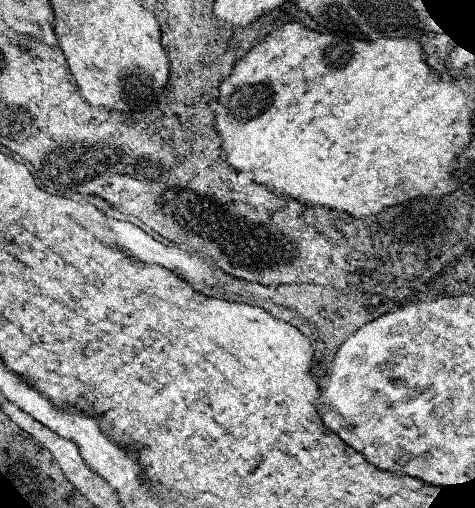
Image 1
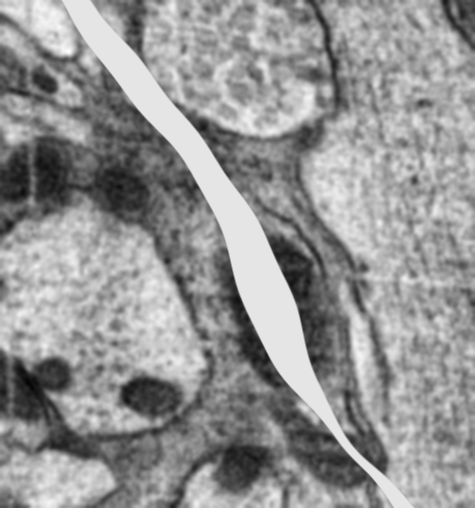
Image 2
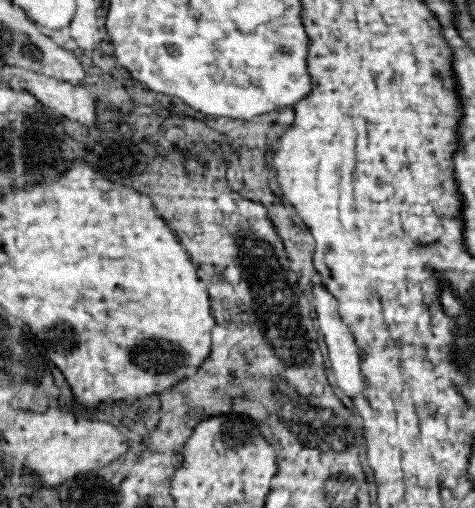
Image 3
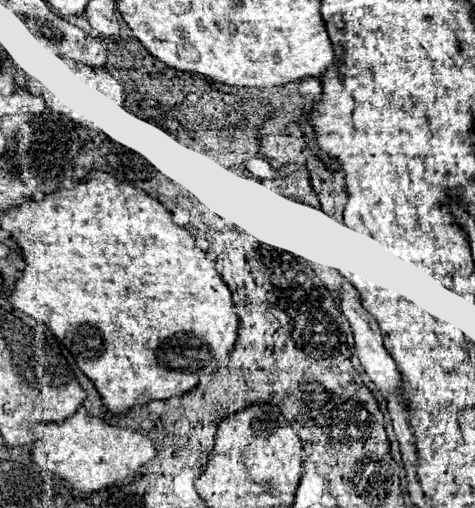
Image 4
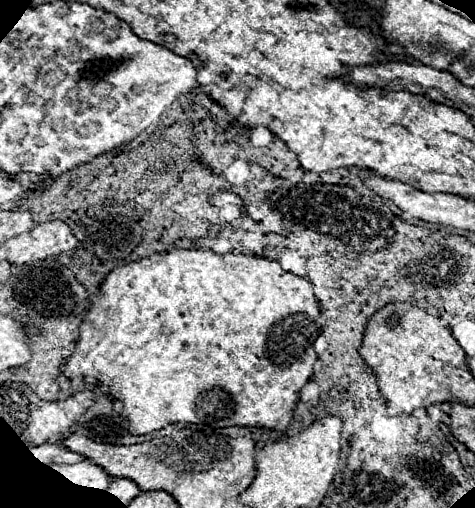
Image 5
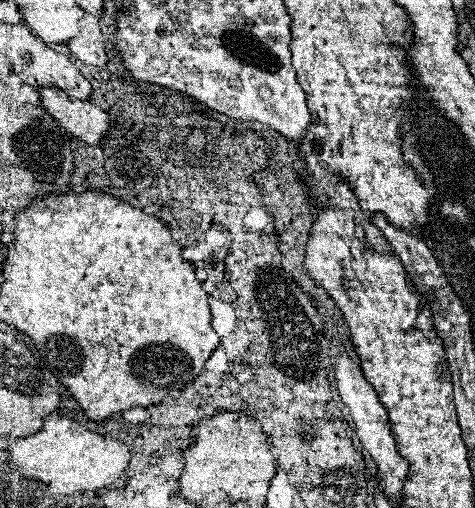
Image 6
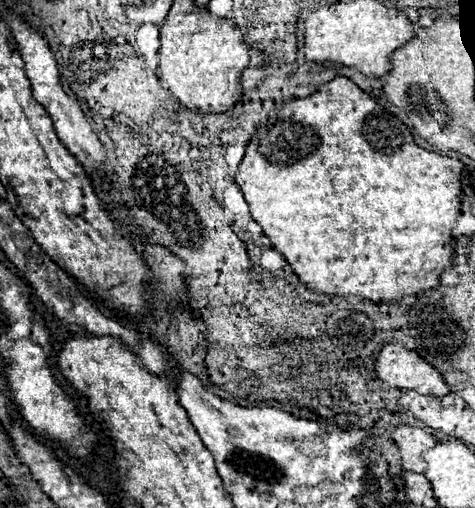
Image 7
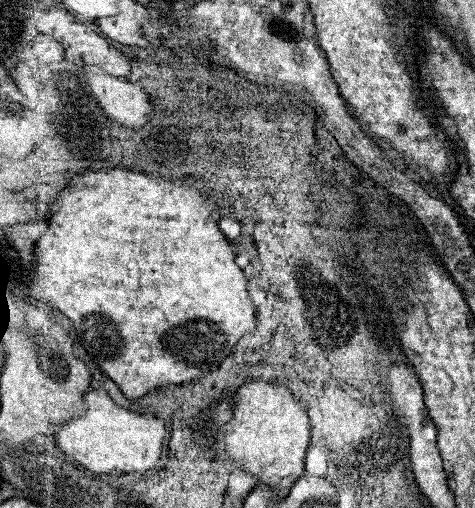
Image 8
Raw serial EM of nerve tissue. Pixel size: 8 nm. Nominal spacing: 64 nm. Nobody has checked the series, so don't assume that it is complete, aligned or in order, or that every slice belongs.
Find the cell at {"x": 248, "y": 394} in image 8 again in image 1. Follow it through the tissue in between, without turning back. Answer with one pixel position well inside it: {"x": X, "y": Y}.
{"x": 111, "y": 41}

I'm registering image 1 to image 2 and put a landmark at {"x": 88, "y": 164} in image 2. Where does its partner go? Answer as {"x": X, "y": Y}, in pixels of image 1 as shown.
{"x": 455, "y": 219}

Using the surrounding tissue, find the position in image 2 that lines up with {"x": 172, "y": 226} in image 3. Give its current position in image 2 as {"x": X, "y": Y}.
{"x": 174, "y": 263}

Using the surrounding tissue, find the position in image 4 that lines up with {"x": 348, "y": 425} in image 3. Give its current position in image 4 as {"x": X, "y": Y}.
{"x": 374, "y": 411}

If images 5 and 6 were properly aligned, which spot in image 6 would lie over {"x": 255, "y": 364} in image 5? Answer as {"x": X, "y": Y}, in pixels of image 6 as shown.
{"x": 118, "y": 357}

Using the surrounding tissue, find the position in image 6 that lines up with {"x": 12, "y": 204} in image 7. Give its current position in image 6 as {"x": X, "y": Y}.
{"x": 444, "y": 354}

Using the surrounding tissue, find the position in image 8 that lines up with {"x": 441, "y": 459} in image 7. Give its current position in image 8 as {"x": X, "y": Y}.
{"x": 95, "y": 4}

